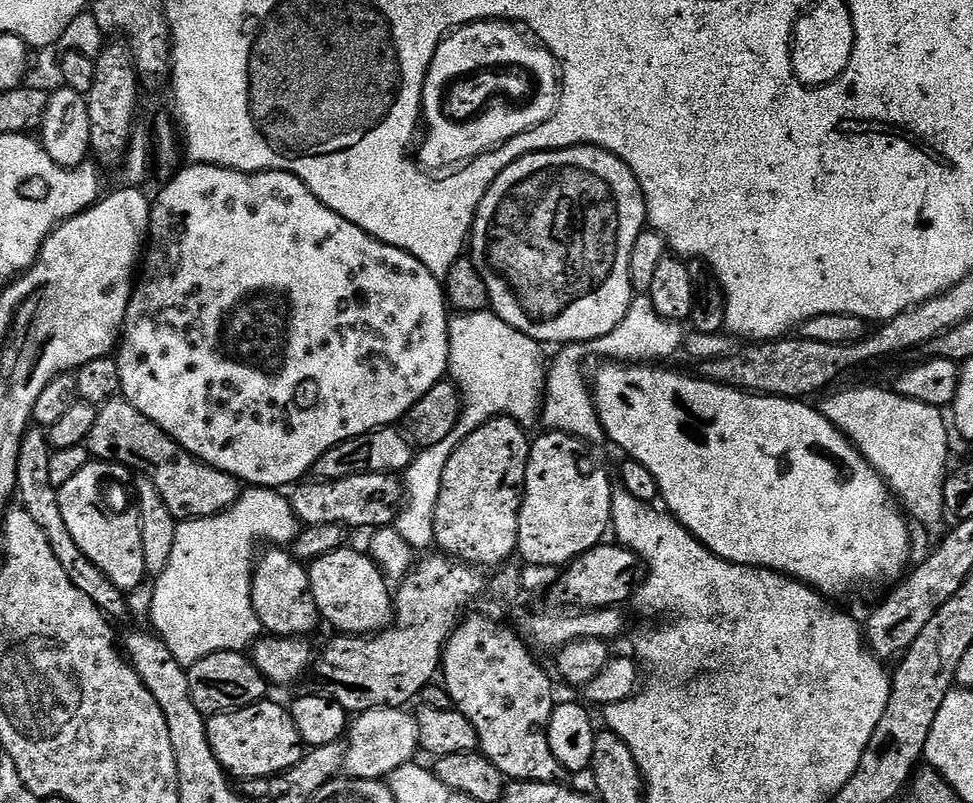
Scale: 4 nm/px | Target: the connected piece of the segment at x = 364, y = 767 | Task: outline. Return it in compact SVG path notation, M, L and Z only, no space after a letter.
M371 708L368 712L359 713L351 721L346 733L344 749L344 772L354 780L384 780L398 766L413 763L415 752L420 748L418 726L415 715L409 714L404 708Z

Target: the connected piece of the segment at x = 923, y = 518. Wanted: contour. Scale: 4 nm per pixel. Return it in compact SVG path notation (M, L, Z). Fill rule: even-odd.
M844 388L835 392L828 394L833 396L823 397L822 411L826 419L870 462L872 469L906 505L907 515L915 523L917 520L928 532L943 533L946 528L944 482L950 471L950 424L945 413L926 406L926 402L899 396L895 390Z

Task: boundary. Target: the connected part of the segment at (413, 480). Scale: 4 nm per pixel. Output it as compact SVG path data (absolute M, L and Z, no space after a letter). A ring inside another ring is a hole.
M491 310L462 312L449 319L447 375L460 391L460 401L464 403L464 410L460 414L458 426L450 430L448 437L443 442L438 442L438 446L419 449L413 455L411 466L402 473L404 498L400 511L396 513L394 527L413 549L421 550L428 547L431 549L435 545L434 510L438 506L438 490L442 490L442 474L446 471L446 462L450 462L450 454L454 454L456 447L474 430L478 430L478 426L499 416L508 416L526 430L532 430L532 427L538 424L538 417L541 415L542 385L545 383L546 375L546 358L544 362L544 356L540 351L542 345L539 340L514 330Z

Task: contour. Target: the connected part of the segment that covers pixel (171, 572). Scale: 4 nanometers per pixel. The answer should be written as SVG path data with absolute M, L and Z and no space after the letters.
M255 486L245 487L234 506L230 506L225 512L177 523L170 563L154 580L156 589L152 592L151 627L155 635L159 636L162 642L166 642L166 646L170 646L170 654L174 654L178 663L187 666L210 654L244 652L251 649L262 632L252 601L252 574L254 561L258 556L256 539L259 536L272 536L273 545L288 546L300 533L301 527L300 519L292 509L291 499L283 491Z

